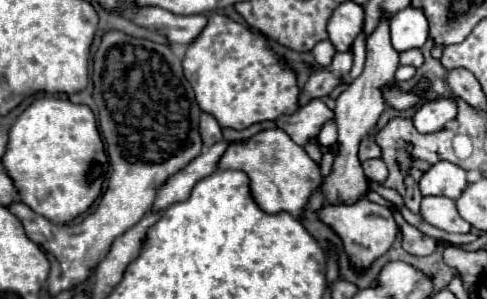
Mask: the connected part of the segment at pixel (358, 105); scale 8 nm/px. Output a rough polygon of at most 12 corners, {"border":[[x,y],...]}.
{"border":[[388,17],[366,41],[366,65],[336,99],[338,155],[328,203],[368,189],[358,143],[386,107],[398,53]]}

